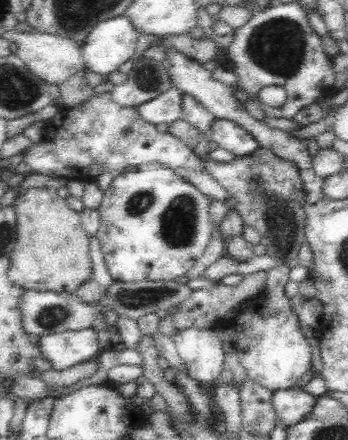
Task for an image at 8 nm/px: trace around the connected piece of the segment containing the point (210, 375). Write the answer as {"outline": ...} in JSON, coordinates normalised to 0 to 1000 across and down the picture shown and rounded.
{"outline":[[[546,743],[509,752],[497,764],[514,816],[540,848],[575,870],[580,884],[609,884],[635,857],[647,793],[621,745]]]}

